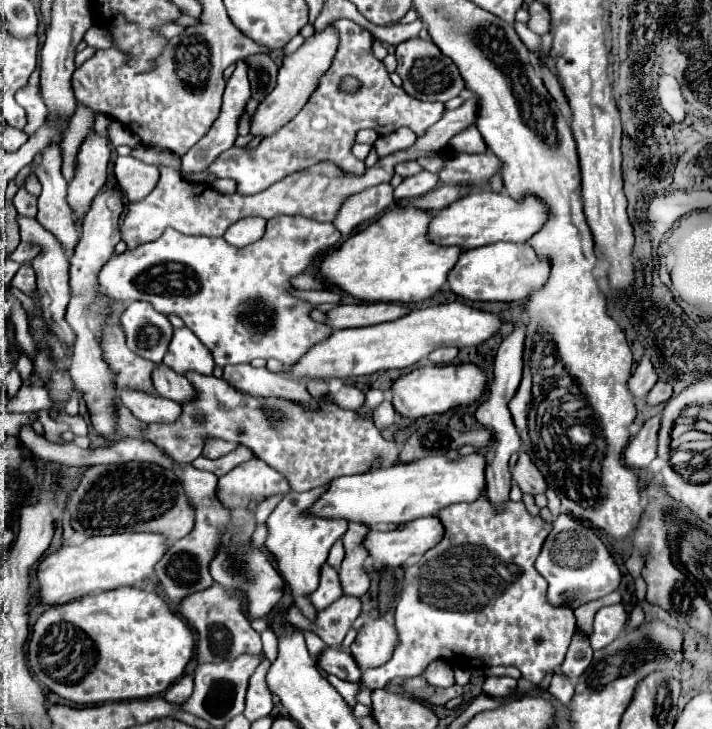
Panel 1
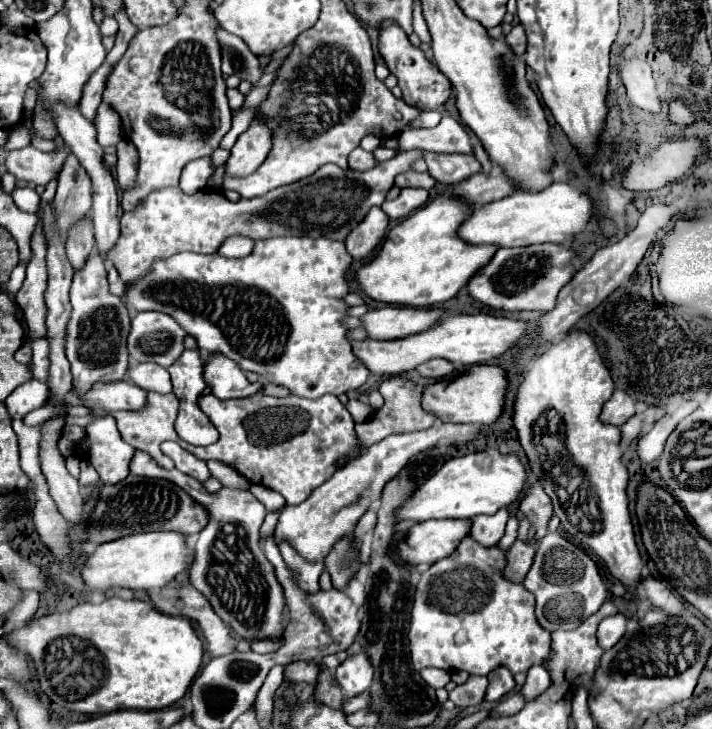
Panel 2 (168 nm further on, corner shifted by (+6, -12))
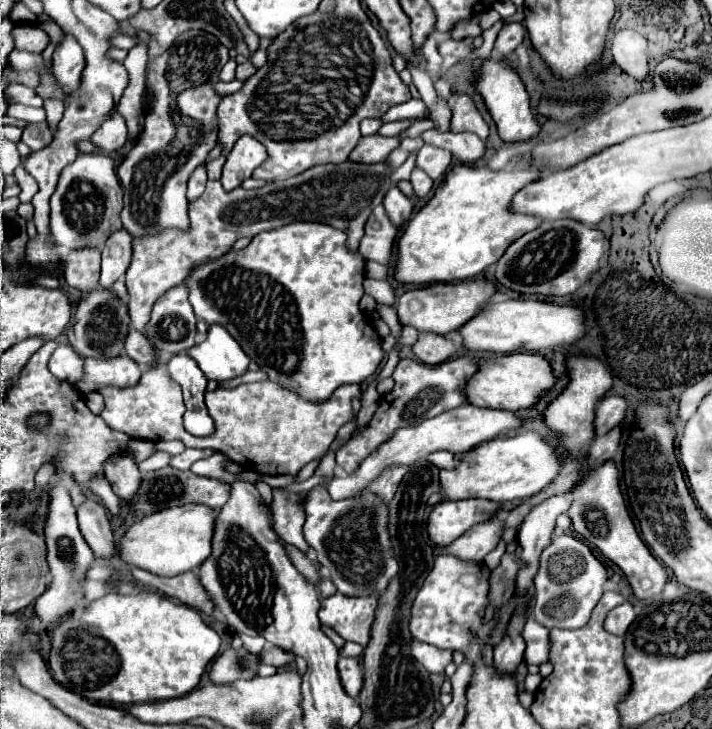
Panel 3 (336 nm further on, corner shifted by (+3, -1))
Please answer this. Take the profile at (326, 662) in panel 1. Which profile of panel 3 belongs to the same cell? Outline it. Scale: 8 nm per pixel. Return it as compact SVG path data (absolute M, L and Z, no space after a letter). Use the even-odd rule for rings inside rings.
M265 647L261 653L259 653L259 657L261 657L261 663L267 663L267 665L273 665L273 667L283 667L283 665L287 665L287 663L291 663L295 657L291 655L291 653L287 653L287 651L283 651L283 649L279 649L279 647Z

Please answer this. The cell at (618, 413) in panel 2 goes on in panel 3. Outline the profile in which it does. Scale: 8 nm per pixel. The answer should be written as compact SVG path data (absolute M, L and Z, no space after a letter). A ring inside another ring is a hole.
M605 397L595 411L595 437L601 437L609 433L613 427L617 427L627 411L627 401L623 397Z

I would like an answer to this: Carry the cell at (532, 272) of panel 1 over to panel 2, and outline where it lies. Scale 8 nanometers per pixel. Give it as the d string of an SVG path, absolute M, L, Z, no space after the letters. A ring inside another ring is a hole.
M532 244L524 248L500 248L492 260L476 272L466 290L470 298L490 306L494 310L538 310L548 312L556 304L556 296L564 284L574 276L574 268L570 264L572 250L560 244Z

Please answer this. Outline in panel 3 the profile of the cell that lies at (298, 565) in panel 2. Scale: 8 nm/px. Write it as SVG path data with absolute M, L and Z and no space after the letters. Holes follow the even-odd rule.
M273 489L271 513L273 513L275 533L285 543L299 547L301 551L309 551L309 545L303 537L305 511L301 509L301 495L285 491L285 489Z

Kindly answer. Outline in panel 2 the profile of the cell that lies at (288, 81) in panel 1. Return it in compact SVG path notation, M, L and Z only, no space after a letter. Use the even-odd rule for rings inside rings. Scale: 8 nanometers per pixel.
M254 116L248 130L242 132L236 140L236 144L230 150L230 158L226 162L226 174L228 176L248 176L252 174L258 164L262 164L270 152L272 144L272 132Z

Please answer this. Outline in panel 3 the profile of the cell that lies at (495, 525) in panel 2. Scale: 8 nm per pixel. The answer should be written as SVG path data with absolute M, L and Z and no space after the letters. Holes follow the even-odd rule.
M493 517L485 523L479 523L475 527L471 527L465 537L459 537L457 541L453 541L445 553L461 557L463 561L469 563L481 563L483 557L495 549L499 537L503 531L503 521L499 517Z

